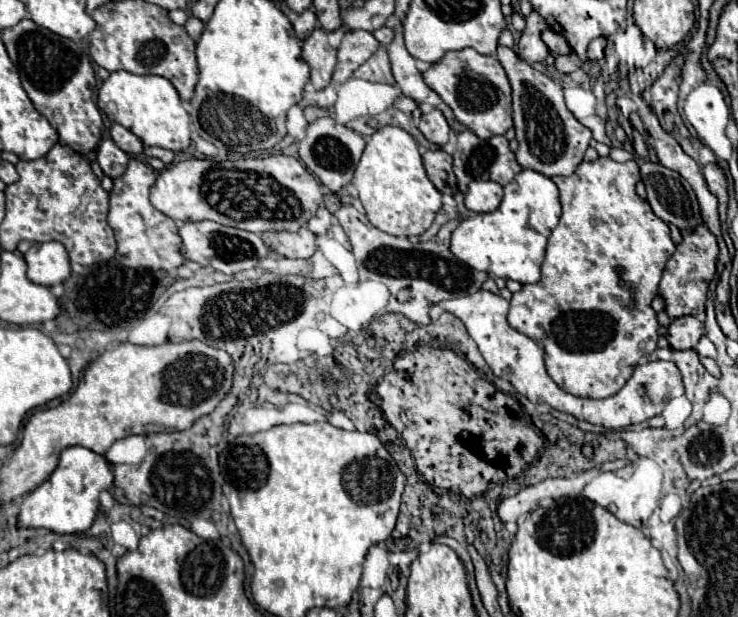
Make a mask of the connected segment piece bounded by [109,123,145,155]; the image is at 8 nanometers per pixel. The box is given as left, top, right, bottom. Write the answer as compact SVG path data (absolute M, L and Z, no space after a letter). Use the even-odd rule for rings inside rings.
M117 123L111 125L111 133L109 135L129 155L141 155L143 149L145 149L143 143L141 143L141 139L137 139L137 135L133 135L131 131L127 131L125 127L121 127Z

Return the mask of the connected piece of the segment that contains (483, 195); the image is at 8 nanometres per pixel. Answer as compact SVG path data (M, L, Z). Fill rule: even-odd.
M473 181L465 195L465 205L473 213L489 213L501 205L503 187L495 181Z

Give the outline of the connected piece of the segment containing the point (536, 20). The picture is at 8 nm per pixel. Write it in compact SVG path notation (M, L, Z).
M531 11L527 15L527 29L523 33L523 39L519 41L519 57L527 63L543 63L549 55L547 45L541 41L541 31L547 27L545 19L537 15L537 11Z

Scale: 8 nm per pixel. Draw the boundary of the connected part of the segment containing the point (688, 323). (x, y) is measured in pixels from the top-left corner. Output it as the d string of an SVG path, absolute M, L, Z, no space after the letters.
M681 317L673 319L667 331L667 341L673 349L693 349L699 339L705 335L705 325L697 317Z

